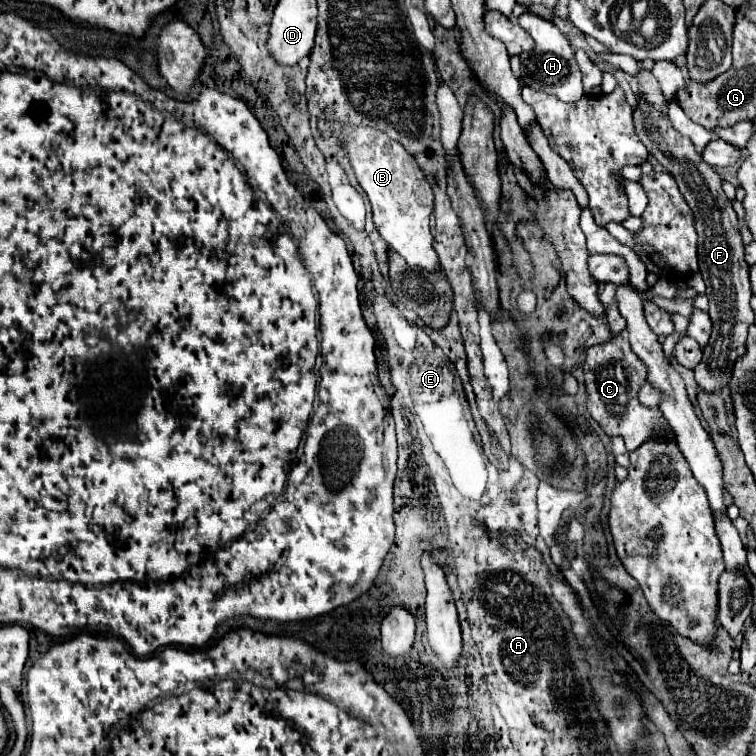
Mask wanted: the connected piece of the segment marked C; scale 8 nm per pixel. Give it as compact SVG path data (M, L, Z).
M615 336L607 344L589 348L583 370L589 398L589 414L605 430L607 436L621 436L629 452L637 450L641 444L657 436L675 440L675 432L665 416L659 412L659 408L649 408L639 402L637 394L641 384L647 380L647 366L631 350L627 338Z

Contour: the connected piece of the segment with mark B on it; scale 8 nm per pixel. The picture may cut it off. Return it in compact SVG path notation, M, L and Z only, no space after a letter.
M343 126L343 138L357 182L361 184L373 206L373 222L379 234L397 254L405 258L409 266L419 266L425 272L439 272L439 256L433 250L433 236L429 232L433 194L415 158L411 158L411 154L407 154L403 146L387 138L387 134L377 130Z

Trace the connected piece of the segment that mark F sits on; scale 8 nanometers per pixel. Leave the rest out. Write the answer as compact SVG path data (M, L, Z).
M643 94L637 96L637 108L633 110L633 124L639 140L645 144L649 154L677 180L681 194L695 214L697 234L699 234L699 272L707 284L709 298L709 316L713 322L713 334L709 344L703 348L703 362L695 368L695 380L705 392L717 392L723 386L729 386L733 376L733 364L739 356L745 354L747 328L755 322L749 298L753 296L749 286L749 264L743 256L743 242L739 234L737 214L731 206L731 200L721 188L721 176L709 166L701 154L695 150L693 142L679 134L667 114L655 110Z

